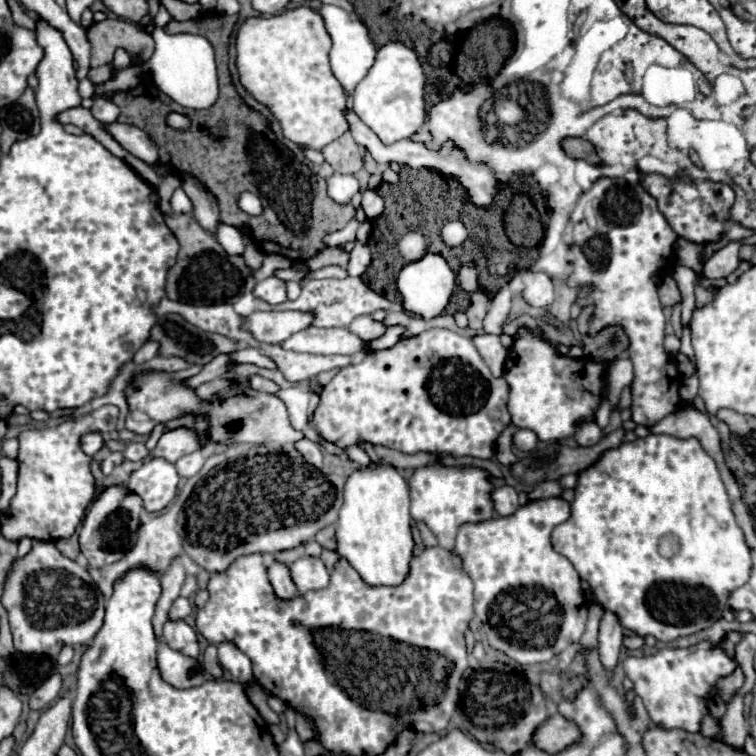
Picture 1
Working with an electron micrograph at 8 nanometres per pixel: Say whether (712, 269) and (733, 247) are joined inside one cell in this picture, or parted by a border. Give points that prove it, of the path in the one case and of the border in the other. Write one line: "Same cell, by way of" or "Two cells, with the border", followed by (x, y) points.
Same cell, by way of (720, 260)

